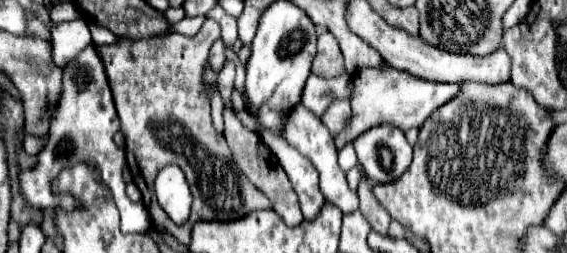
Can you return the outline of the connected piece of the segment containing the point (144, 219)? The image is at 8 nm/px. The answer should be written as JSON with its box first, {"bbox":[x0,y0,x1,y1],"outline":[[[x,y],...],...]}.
{"bbox":[19,44,151,232],"outline":[[[95,44],[87,46],[85,52],[77,58],[77,62],[71,62],[63,70],[63,96],[51,118],[49,142],[43,148],[43,152],[37,156],[37,164],[31,170],[19,170],[21,196],[29,208],[41,208],[41,210],[53,208],[53,206],[75,208],[75,200],[71,196],[51,194],[49,184],[65,166],[73,166],[85,160],[91,166],[97,166],[101,170],[103,182],[111,188],[113,200],[121,212],[121,230],[123,232],[149,230],[151,226],[149,212],[145,210],[143,204],[131,202],[125,192],[125,180],[123,180],[123,168],[127,166],[125,150],[117,148],[113,142],[113,136],[119,130],[119,118],[113,106],[113,96],[109,90],[109,82],[105,78],[105,70],[93,46]]]}

